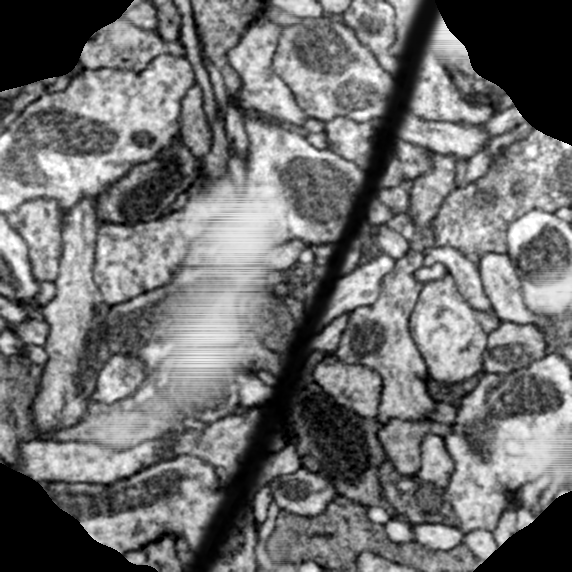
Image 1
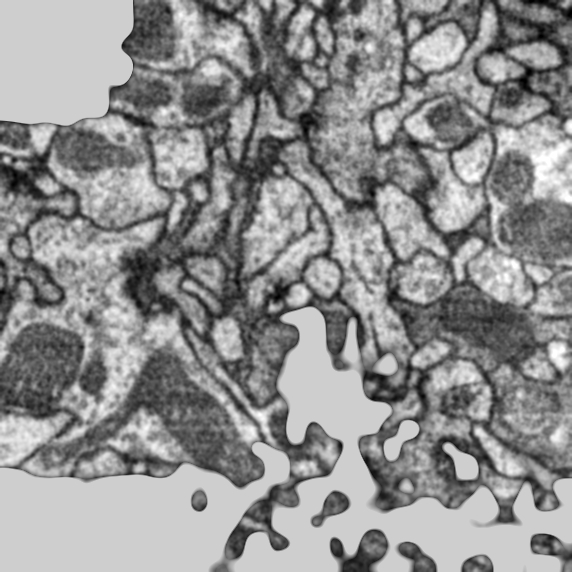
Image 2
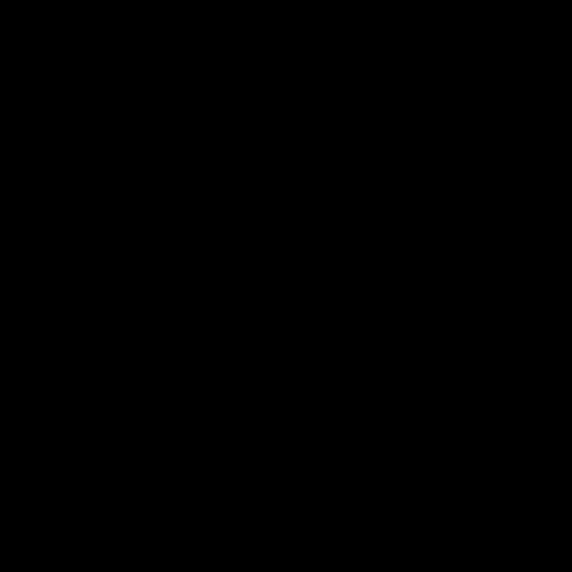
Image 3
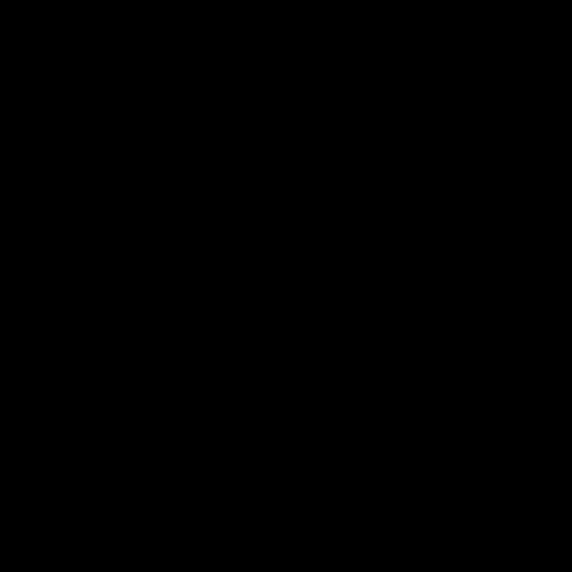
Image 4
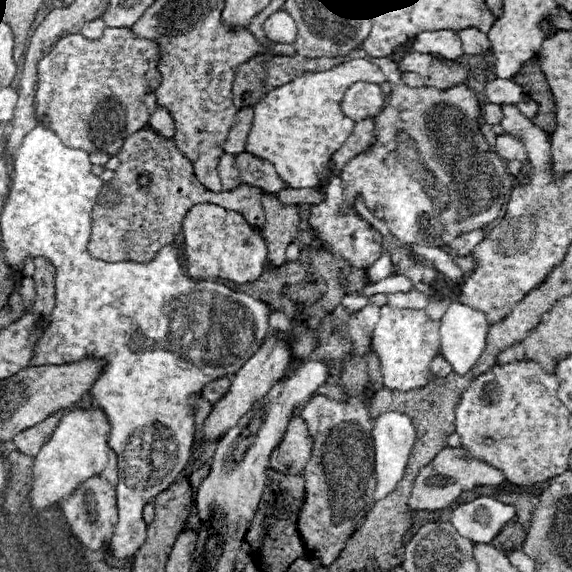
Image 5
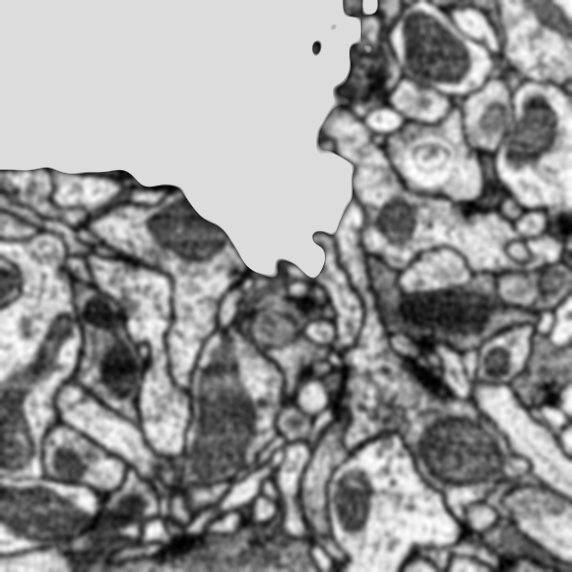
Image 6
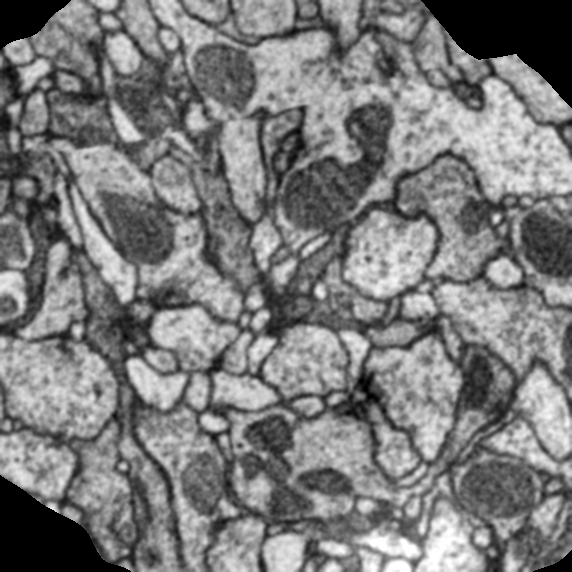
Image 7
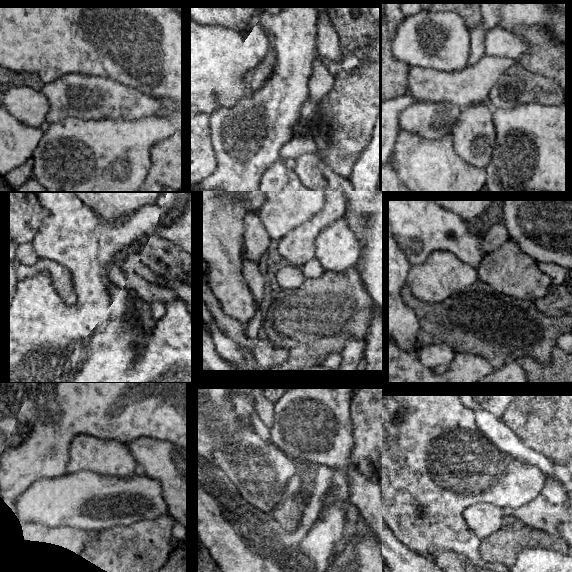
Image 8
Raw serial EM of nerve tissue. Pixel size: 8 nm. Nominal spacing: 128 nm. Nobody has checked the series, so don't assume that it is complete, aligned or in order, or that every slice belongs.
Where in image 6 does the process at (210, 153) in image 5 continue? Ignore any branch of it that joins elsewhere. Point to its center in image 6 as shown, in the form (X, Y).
(68, 456)

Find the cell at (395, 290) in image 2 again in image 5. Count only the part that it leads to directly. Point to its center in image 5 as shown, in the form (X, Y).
(291, 455)

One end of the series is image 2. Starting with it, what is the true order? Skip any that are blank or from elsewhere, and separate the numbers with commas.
2, 8, 1, 6, 7, 5

